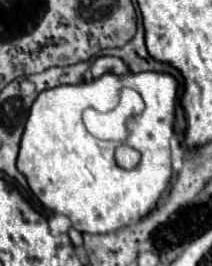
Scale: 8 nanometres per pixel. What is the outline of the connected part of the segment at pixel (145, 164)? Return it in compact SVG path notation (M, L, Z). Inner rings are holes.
M130 72L124 76L104 74L104 76L84 82L84 84L56 86L56 88L40 92L30 108L30 116L26 120L26 128L24 128L22 142L20 142L20 154L18 154L18 170L26 176L28 186L34 192L34 196L52 212L68 216L72 220L72 226L82 234L84 232L106 234L106 232L116 232L118 228L136 224L142 216L146 216L156 206L160 194L164 192L164 188L168 186L170 176L172 176L170 140L174 136L176 88L178 88L178 82L168 74L158 74L158 72L132 74ZM122 88L132 88L142 96L142 100L146 104L144 114L136 116L134 120L128 122L128 128L132 134L124 142L106 142L106 140L94 138L82 122L82 112L86 108L96 108L96 110L116 108ZM122 144L140 152L140 162L132 170L118 166L118 162L114 158L114 150Z

